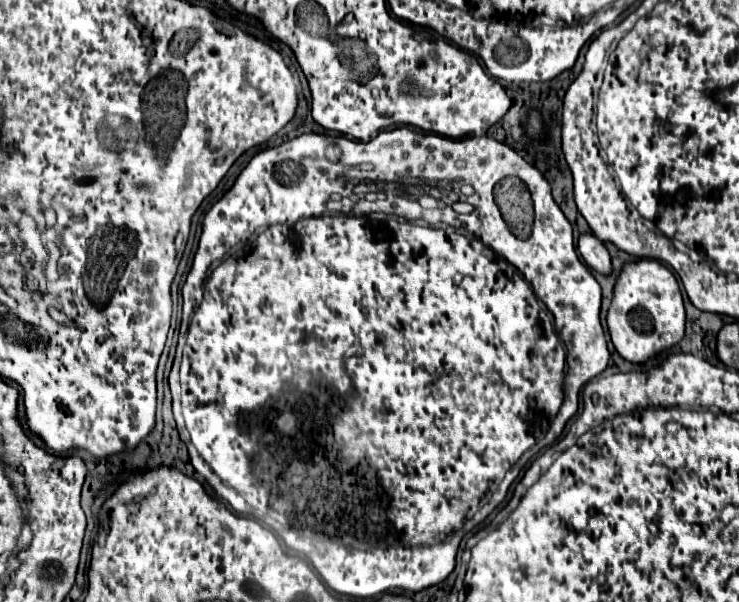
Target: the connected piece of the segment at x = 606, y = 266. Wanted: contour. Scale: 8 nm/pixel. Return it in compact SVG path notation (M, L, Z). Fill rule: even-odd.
M582 234L580 236L578 252L580 252L580 256L584 258L584 262L590 270L596 270L604 276L608 276L612 272L610 254L608 254L606 246L594 234Z

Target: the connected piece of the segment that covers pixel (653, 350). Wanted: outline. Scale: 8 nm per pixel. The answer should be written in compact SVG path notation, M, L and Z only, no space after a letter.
M638 260L626 264L616 280L614 300L606 320L618 354L632 364L648 362L684 338L686 314L678 280L656 260Z

